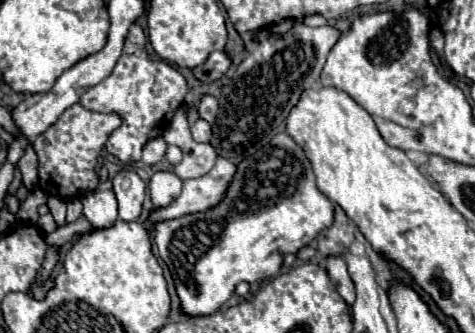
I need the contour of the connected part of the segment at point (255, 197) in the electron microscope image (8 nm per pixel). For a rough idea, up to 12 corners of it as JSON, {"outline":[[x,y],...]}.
{"outline":[[288,134],[200,214],[154,224],[182,314],[276,276],[332,224]]}

